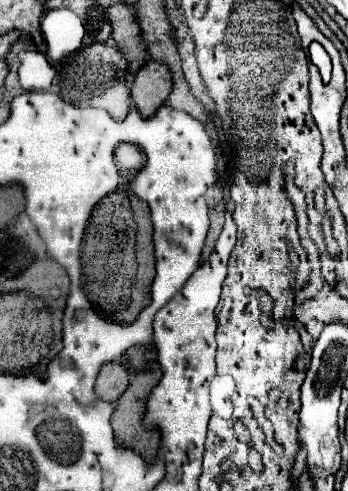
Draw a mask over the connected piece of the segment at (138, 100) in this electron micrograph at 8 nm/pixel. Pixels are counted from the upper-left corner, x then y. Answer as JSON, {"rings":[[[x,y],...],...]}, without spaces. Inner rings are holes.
{"rings":[[[149,60],[135,76],[131,86],[131,98],[143,118],[151,118],[159,106],[165,104],[171,92],[171,74],[165,64]]]}

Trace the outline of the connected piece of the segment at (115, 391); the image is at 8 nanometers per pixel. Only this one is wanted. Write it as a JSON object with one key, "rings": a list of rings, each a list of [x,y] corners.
{"rings":[[[105,364],[97,376],[95,394],[105,402],[115,404],[119,396],[127,390],[127,384],[129,384],[129,374],[121,364]]]}

